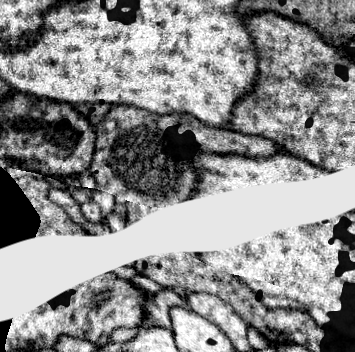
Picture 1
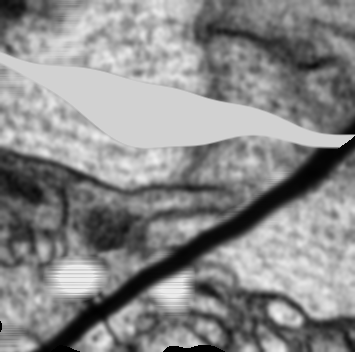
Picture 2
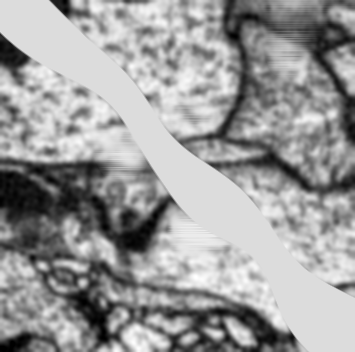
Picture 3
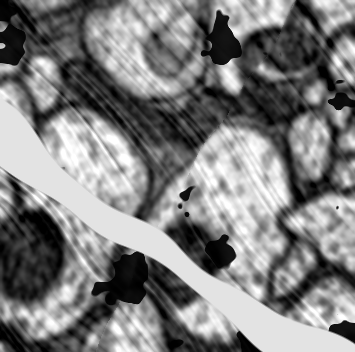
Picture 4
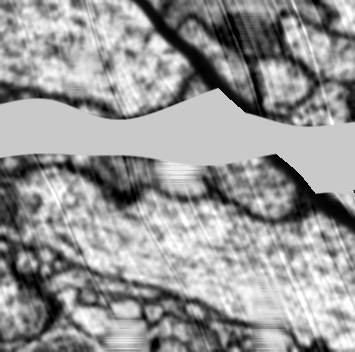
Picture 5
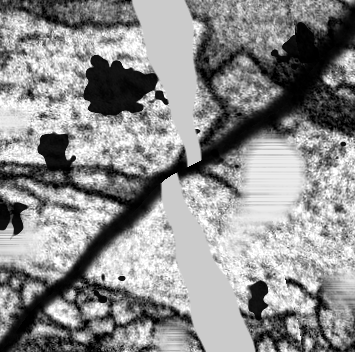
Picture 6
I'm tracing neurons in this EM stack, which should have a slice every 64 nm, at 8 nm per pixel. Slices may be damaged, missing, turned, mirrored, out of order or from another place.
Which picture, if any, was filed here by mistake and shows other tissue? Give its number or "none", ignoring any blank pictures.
4

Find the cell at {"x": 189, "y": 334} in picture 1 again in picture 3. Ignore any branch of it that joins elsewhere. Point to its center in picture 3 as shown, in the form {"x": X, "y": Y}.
{"x": 150, "y": 345}

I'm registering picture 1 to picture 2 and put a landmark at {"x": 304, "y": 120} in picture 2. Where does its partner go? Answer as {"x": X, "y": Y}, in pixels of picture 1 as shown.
{"x": 331, "y": 91}

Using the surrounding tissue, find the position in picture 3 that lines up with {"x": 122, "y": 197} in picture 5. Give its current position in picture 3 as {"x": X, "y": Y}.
{"x": 138, "y": 207}

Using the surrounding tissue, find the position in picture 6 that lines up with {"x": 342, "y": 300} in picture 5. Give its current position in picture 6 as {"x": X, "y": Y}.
{"x": 347, "y": 248}

